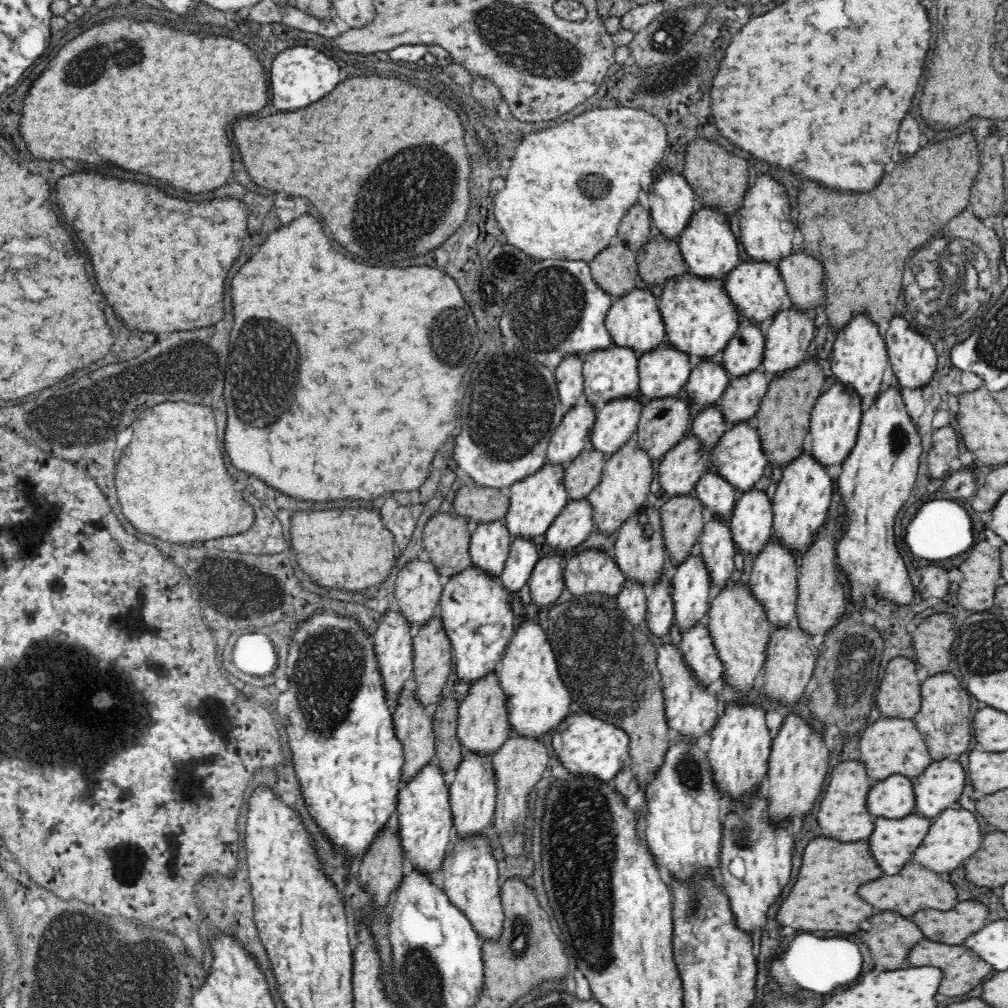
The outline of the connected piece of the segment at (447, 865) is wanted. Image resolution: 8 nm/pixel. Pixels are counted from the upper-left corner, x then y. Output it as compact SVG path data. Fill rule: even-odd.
M480 835L475 839L458 841L450 846L444 864L440 866L444 874L444 892L455 908L472 923L474 931L483 941L497 941L503 931L505 919L500 896L500 878L497 862L492 857L488 838Z

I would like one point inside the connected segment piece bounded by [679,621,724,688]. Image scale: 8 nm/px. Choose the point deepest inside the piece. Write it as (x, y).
(696, 647)

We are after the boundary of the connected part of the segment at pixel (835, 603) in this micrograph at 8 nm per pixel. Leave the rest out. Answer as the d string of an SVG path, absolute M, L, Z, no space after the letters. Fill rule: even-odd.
M834 506L830 511L827 521L817 534L814 544L799 558L796 624L804 633L816 636L834 628L846 612L846 590L840 584L838 568L836 568L836 542L842 536L842 520L840 512Z

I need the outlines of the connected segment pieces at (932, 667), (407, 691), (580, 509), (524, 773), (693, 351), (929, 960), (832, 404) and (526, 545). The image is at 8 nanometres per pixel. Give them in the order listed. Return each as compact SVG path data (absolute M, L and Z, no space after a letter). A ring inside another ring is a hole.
M946 612L934 613L911 628L916 658L932 676L946 672L950 666L950 650L956 640L954 628L958 628L954 615Z
M412 683L405 686L399 694L397 707L393 714L392 724L394 725L394 735L402 743L404 755L404 766L402 769L402 782L410 782L422 768L435 762L435 742L434 731L432 731L433 719L428 718L426 710L414 697Z
M588 499L568 501L545 534L552 552L571 552L594 534L593 508Z
M511 736L499 751L490 757L496 779L496 804L492 826L496 828L500 849L504 855L522 856L526 845L526 820L528 820L528 796L534 786L540 784L546 766L550 767L548 750L540 739L524 739ZM510 838L510 844L506 844Z
M688 272L664 283L657 307L664 321L666 343L688 355L688 358L698 358L699 364L711 361L726 350L740 323L736 307L722 289L720 281L700 279Z
M930 940L916 944L916 950L910 952L910 964L940 968L944 972L940 994L944 996L962 996L992 972L992 966L967 946L948 946Z
M839 382L828 392L821 394L811 412L810 452L814 461L824 465L826 469L835 464L842 466L858 440L863 406L861 399Z
M514 539L509 550L502 574L498 577L500 585L515 594L528 586L530 575L538 562L536 546L528 539Z

